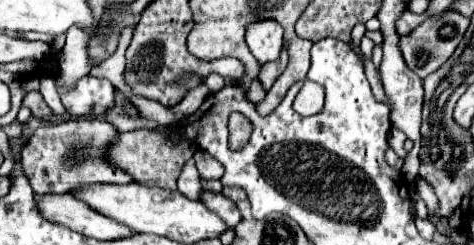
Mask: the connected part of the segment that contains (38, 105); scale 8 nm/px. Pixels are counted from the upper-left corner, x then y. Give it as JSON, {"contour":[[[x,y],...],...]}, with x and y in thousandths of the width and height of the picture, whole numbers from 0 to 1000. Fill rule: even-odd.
{"contour":[[[57,376],[49,400],[49,424],[70,457],[70,473],[86,482],[86,490],[108,490],[108,441],[95,424],[91,392],[82,376]]]}

